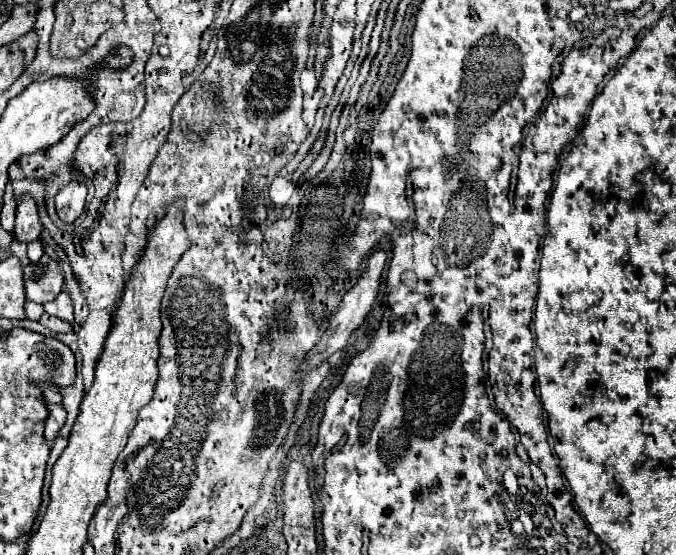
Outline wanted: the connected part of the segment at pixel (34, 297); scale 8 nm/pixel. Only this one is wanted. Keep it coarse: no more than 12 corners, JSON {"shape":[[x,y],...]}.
{"shape":[[48,256],[24,266],[26,298],[38,304],[62,292],[64,278]]}

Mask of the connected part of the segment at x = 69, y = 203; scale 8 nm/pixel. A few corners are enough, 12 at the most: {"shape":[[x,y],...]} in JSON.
{"shape":[[86,182],[68,184],[54,204],[62,222],[72,222],[84,212]]}

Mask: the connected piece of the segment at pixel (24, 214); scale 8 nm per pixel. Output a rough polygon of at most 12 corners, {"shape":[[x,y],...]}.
{"shape":[[22,196],[16,208],[14,236],[38,240],[42,224],[36,202]]}

